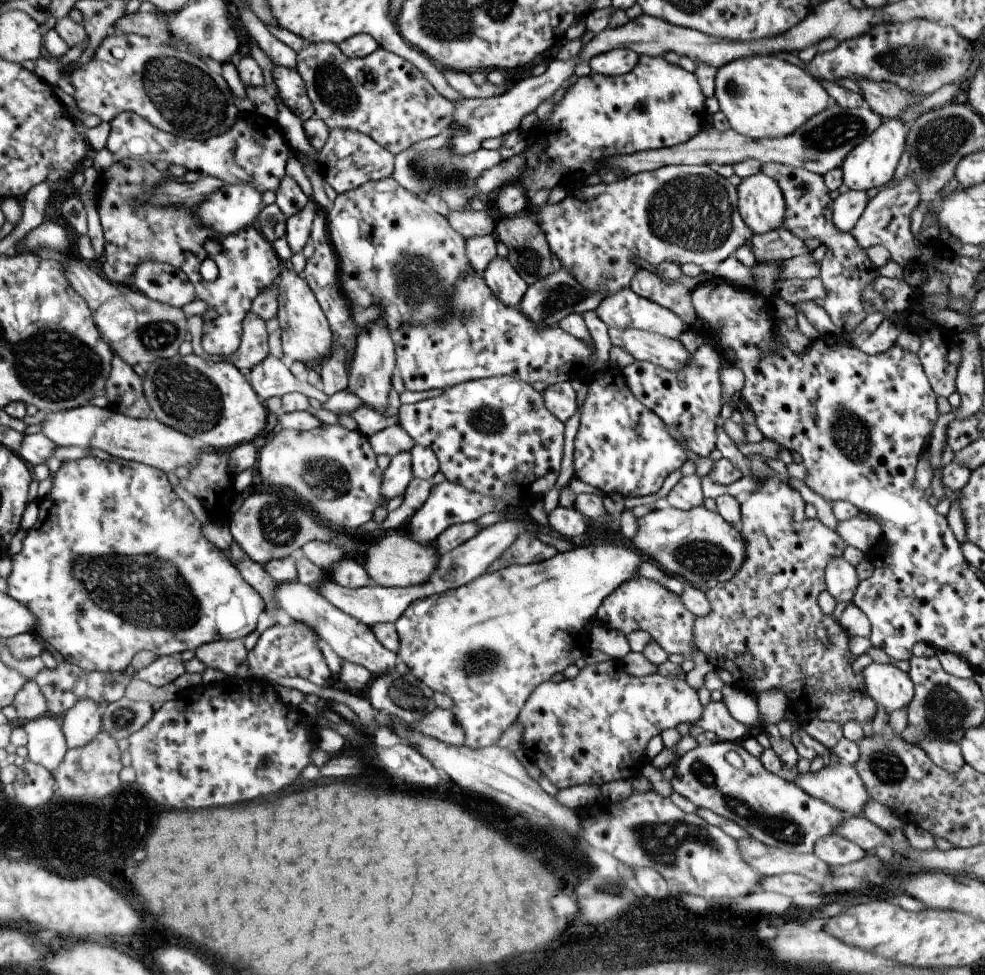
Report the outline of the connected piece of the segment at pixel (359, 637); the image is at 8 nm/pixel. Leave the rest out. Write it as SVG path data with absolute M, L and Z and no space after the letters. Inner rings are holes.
M285 582L276 586L274 602L292 620L302 622L308 628L312 628L322 640L326 640L326 643L330 645L330 648L340 658L354 665L364 666L374 678L388 674L398 663L397 654L384 648L376 640L376 636L372 634L367 624L361 623L353 616L342 612L342 610L330 604L317 589L304 586L304 584L299 582Z

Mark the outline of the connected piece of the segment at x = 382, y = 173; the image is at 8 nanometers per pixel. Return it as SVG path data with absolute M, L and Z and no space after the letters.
M334 128L330 131L324 148L318 151L316 162L323 182L332 186L339 195L360 188L371 180L377 181L391 177L394 158L395 154L376 144L371 136L345 128Z

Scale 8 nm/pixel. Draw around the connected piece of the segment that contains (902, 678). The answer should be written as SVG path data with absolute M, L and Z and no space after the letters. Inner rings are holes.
M895 662L890 664L872 663L863 670L866 690L876 704L884 707L890 715L894 710L908 707L914 698L914 684L906 671L900 670Z

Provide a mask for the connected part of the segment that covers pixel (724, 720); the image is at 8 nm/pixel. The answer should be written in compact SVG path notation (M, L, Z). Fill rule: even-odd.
M712 702L703 706L702 716L696 722L696 730L710 730L718 740L741 743L745 736L752 734L748 726L736 722L724 702Z

